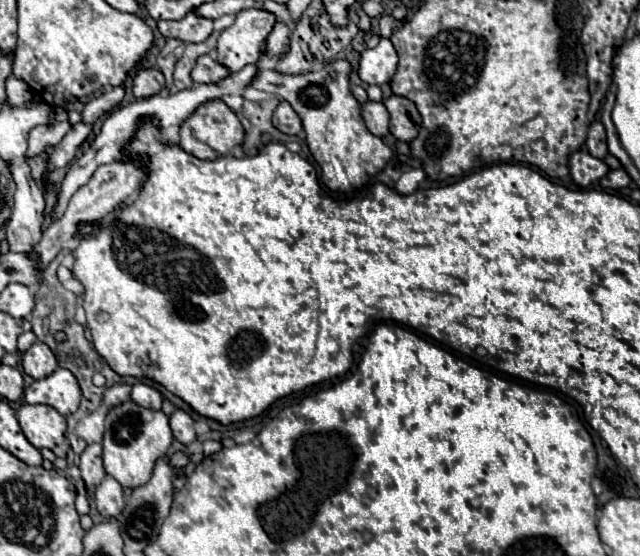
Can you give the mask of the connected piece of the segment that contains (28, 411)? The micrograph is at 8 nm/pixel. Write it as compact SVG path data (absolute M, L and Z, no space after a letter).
M23 404L17 412L19 426L25 438L35 448L49 448L59 452L65 446L65 418L51 406L45 404Z

